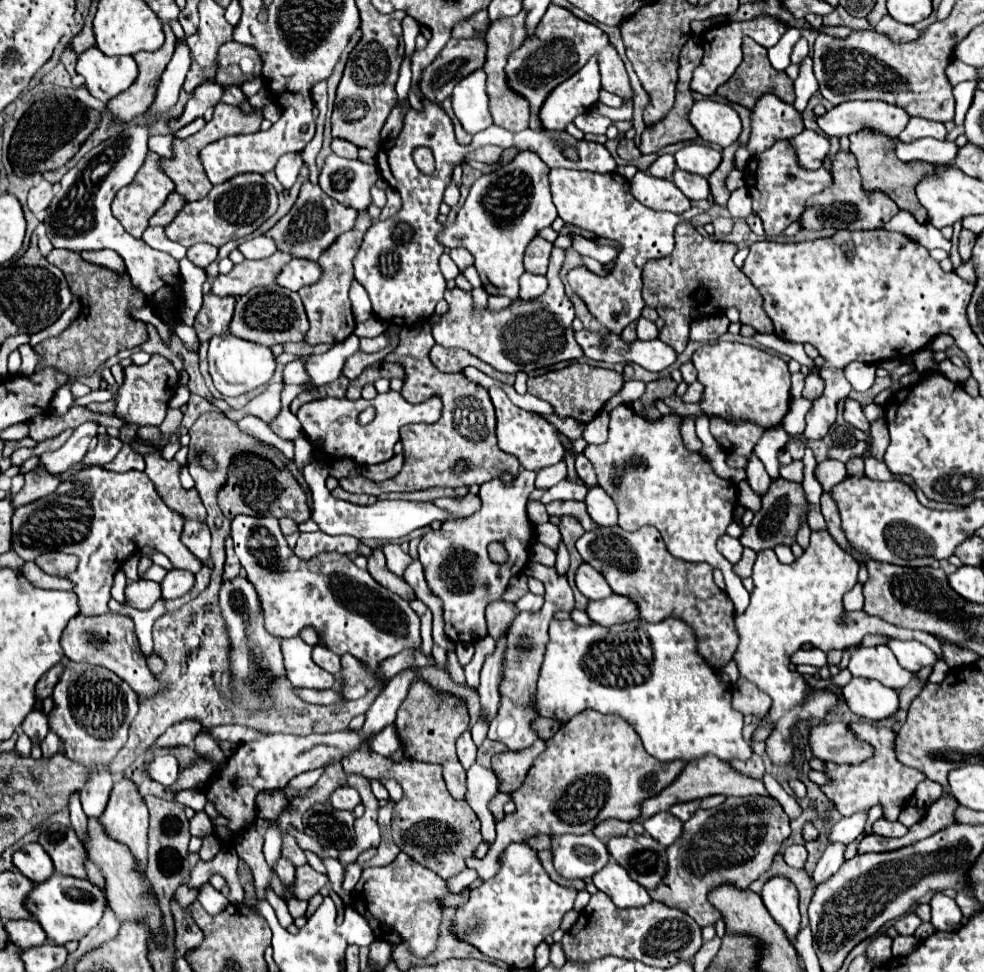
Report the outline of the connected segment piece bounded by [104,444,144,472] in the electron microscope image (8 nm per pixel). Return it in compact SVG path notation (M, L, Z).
M128 444L118 452L118 456L104 466L107 470L114 472L126 472L126 470L142 470L144 468L144 458L142 454L134 452Z

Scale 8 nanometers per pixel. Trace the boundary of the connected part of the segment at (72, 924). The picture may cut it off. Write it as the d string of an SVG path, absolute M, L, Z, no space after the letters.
M52 874L46 882L34 886L26 900L26 906L42 924L48 940L54 940L54 944L66 944L70 940L82 940L88 930L100 922L108 908L108 900L106 892L90 880Z

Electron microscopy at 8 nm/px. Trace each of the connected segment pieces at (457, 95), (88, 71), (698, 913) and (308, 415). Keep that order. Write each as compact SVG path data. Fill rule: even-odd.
M484 70L472 72L460 84L456 84L452 92L452 108L462 128L470 136L492 126L488 102L490 98L486 92L486 72Z
M90 48L80 54L76 72L84 76L86 88L94 98L108 102L132 86L138 66L132 56L106 56L98 48Z
M772 796L726 798L718 808L698 810L684 826L686 836L682 830L680 838L668 846L668 874L650 896L690 914L700 926L710 926L720 918L706 898L708 890L724 882L748 888L752 880L770 870L782 842L790 836L790 820Z
M386 392L386 394L378 394L374 400L348 400L348 398L322 398L322 400L314 400L308 402L304 406L300 406L298 410L298 420L302 422L302 430L304 436L310 442L318 442L318 450L330 458L352 458L358 464L380 464L386 462L394 456L394 444L398 442L398 432L404 424L410 422L436 422L442 414L442 400L440 396L432 396L420 404L410 404L408 400L404 400L404 396L400 392ZM366 406L374 406L376 408L376 418L374 422L370 422L368 426L360 426L358 424L358 414L366 408Z

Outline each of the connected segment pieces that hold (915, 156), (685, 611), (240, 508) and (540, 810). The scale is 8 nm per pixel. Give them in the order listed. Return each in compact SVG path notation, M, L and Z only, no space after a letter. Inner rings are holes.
M894 138L894 152L904 162L924 160L924 162L930 162L930 164L936 164L936 166L950 166L950 164L954 164L958 146L954 142L948 142L948 140L940 142L940 140L934 140L934 138L914 140L910 144Z
M608 526L608 528L598 528L592 532L586 532L578 542L576 548L584 562L594 566L610 584L614 594L628 596L630 600L636 602L640 608L640 618L646 622L660 622L664 618L682 618L696 634L696 644L698 644L698 654L706 660L706 664L714 670L726 666L732 660L732 654L738 646L738 634L734 630L734 606L728 594L724 594L714 578L712 578L712 568L710 564L694 564L694 562L684 562L666 550L666 544L660 536L660 532L654 526L644 526L636 532L626 532L620 526Z
M242 452L232 458L228 468L228 480L218 492L218 506L222 508L224 516L230 520L236 514L266 516L266 514L282 514L282 512L288 514L298 524L310 520L308 494L298 484L294 474L286 468L278 470L270 460L256 456L252 452Z
M586 710L582 716L570 718L548 742L546 750L534 760L524 784L512 792L516 812L510 816L512 820L500 820L498 822L498 836L494 844L490 846L488 854L484 858L468 858L468 868L474 868L482 880L490 880L498 874L502 852L510 842L524 842L538 834L586 834L590 832L598 822L608 818L618 820L634 820L640 816L638 804L650 796L656 796L660 790L664 790L684 768L684 760L674 760L670 764L662 764L654 760L650 754L644 752L642 742L638 740L638 734L634 728L622 720L620 716L608 716L602 712Z

